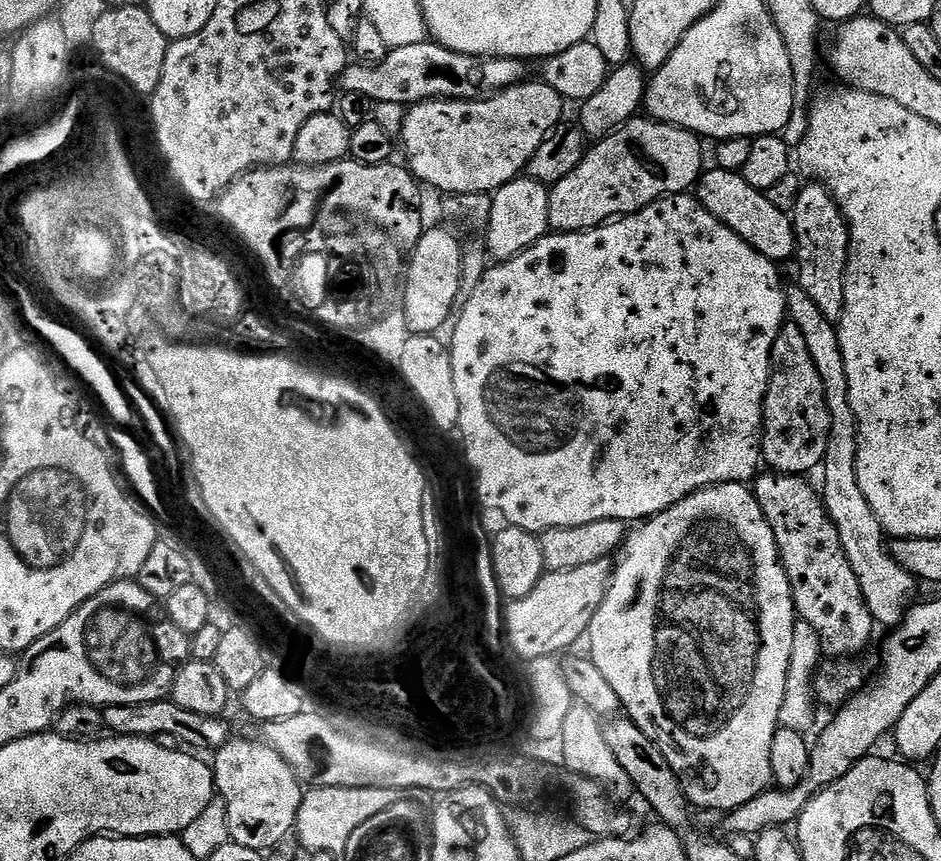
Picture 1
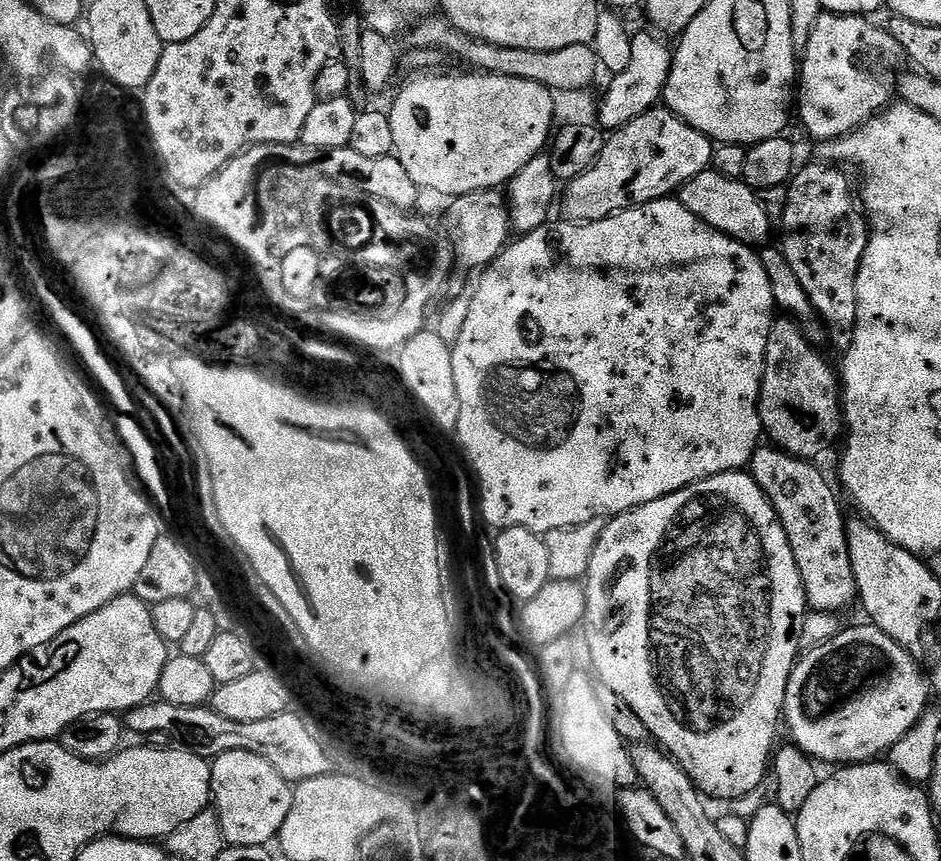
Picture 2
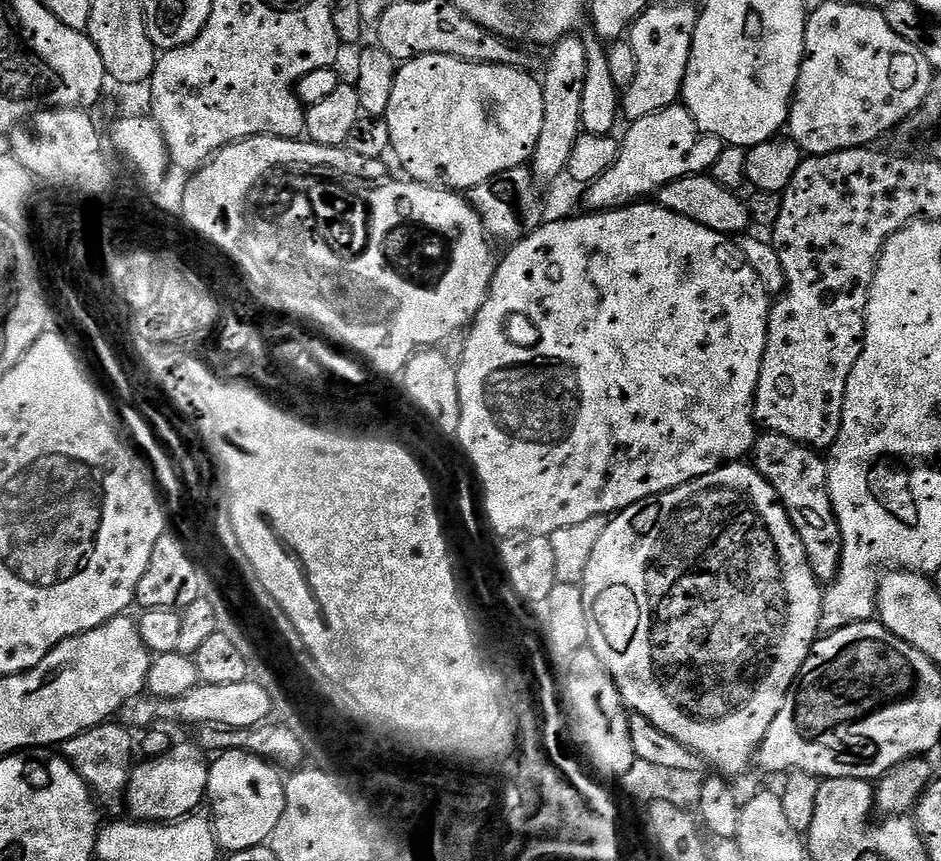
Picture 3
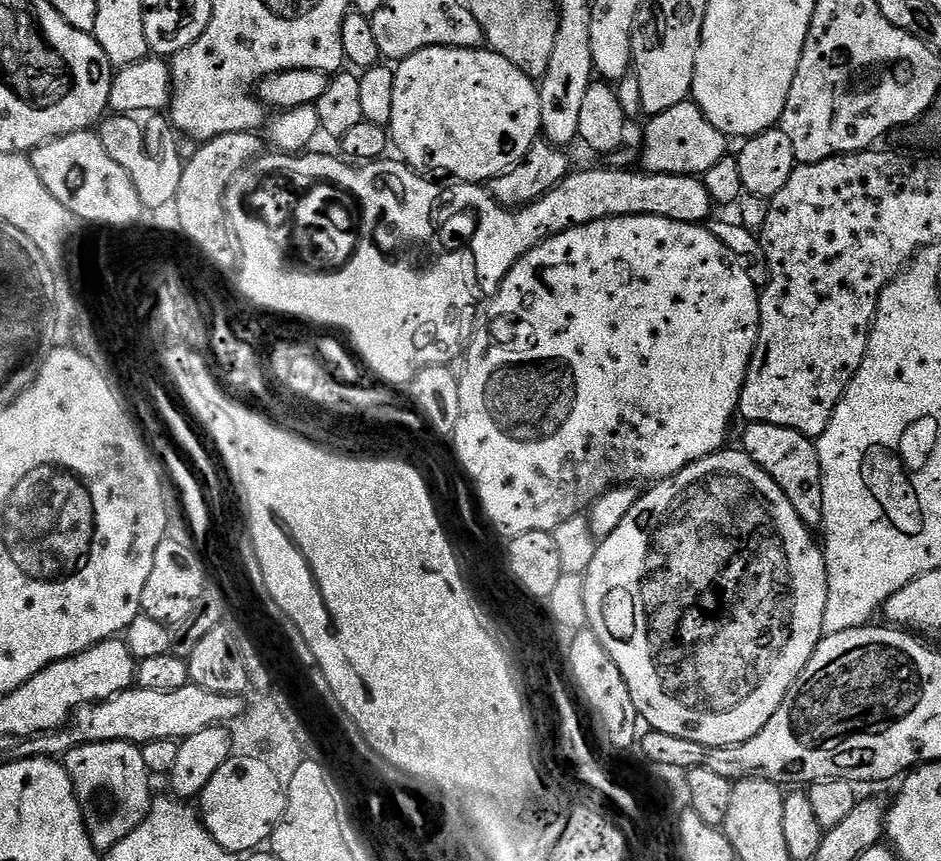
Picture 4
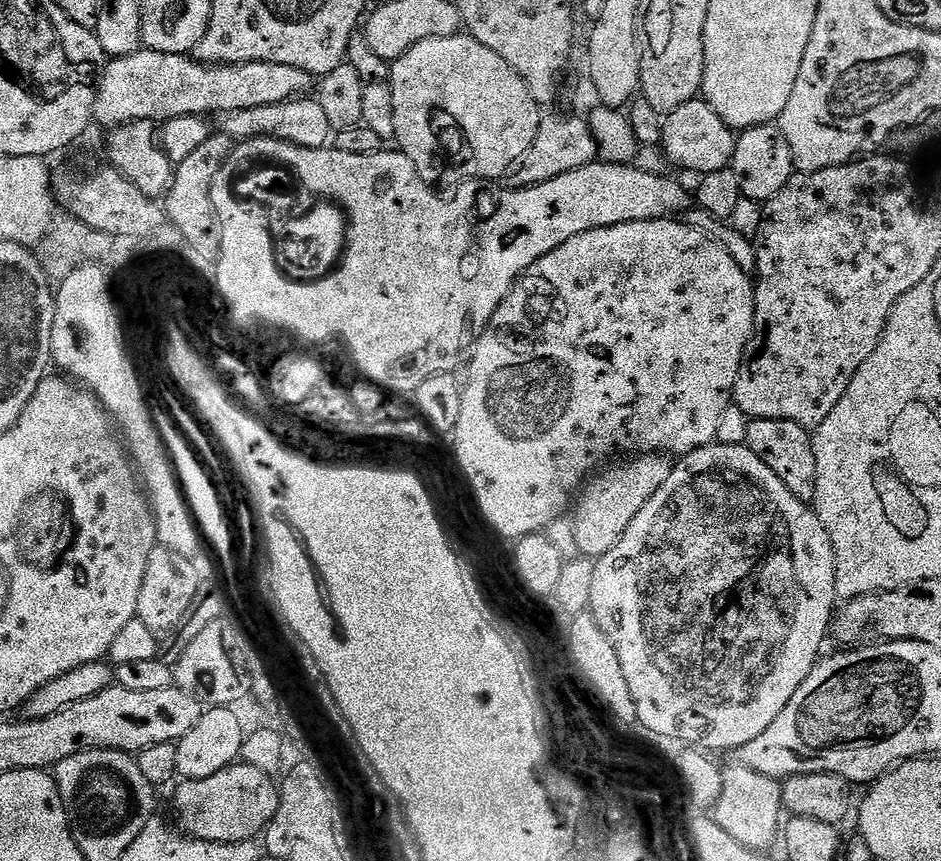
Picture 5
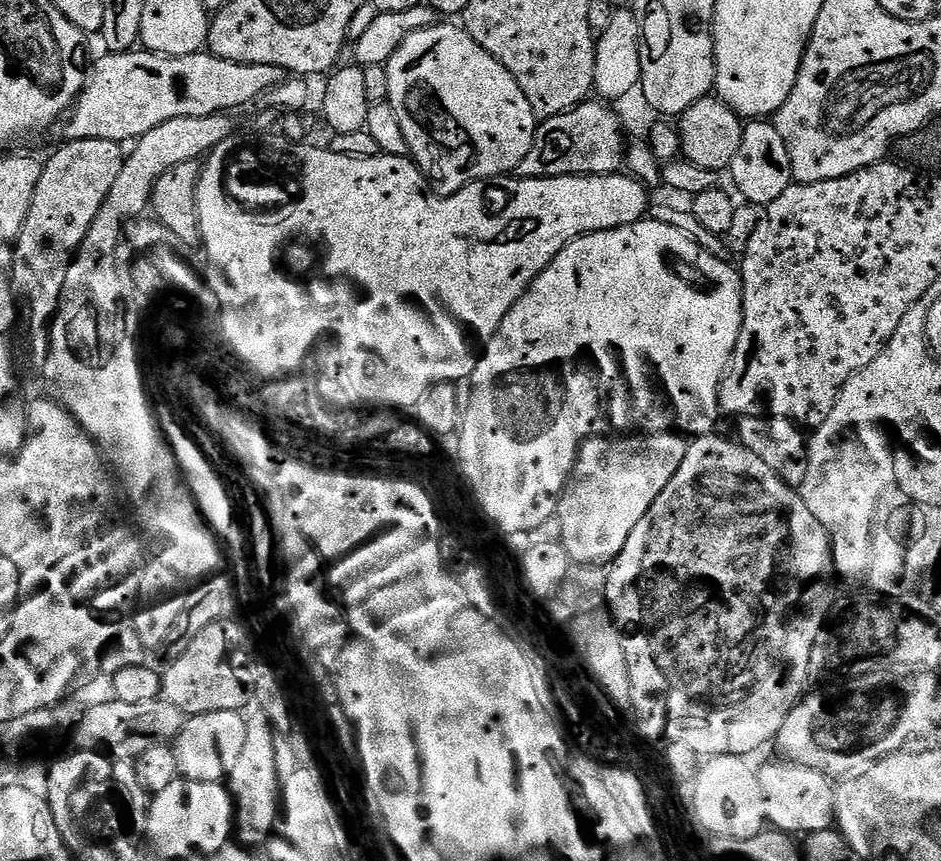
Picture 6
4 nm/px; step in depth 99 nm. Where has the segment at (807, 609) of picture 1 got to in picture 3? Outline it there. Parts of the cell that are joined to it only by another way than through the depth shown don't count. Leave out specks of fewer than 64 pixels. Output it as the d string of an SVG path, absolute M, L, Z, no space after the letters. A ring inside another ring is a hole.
M765 431L757 435L756 443L752 445L750 460L756 471L760 472L762 478L766 478L766 482L770 482L770 486L774 486L774 490L780 495L780 503L788 511L798 538L802 538L806 558L816 579L821 582L833 580L840 565L842 542L840 527L828 493L827 459L815 448L808 448L777 432Z

